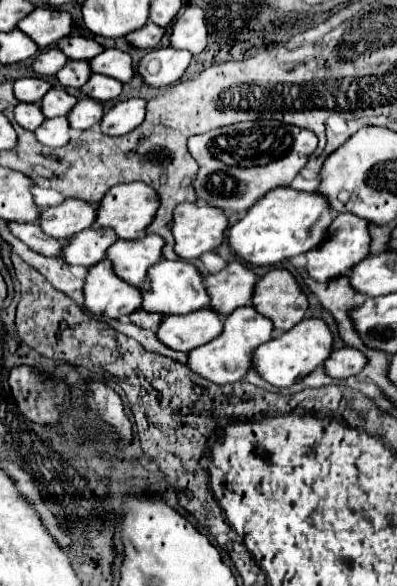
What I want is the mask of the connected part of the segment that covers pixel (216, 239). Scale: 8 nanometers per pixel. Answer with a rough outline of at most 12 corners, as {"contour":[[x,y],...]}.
{"contour":[[206,202],[174,210],[174,248],[196,260],[224,242],[228,216]]}

